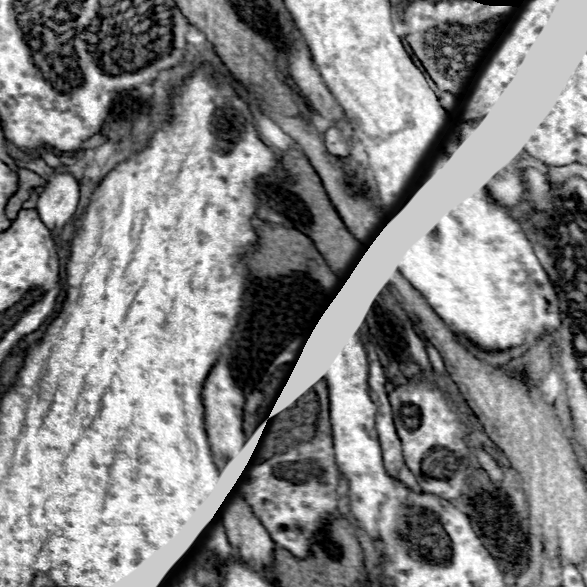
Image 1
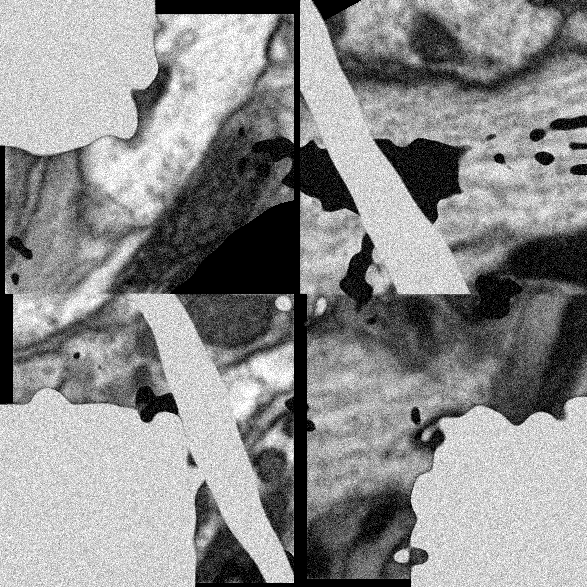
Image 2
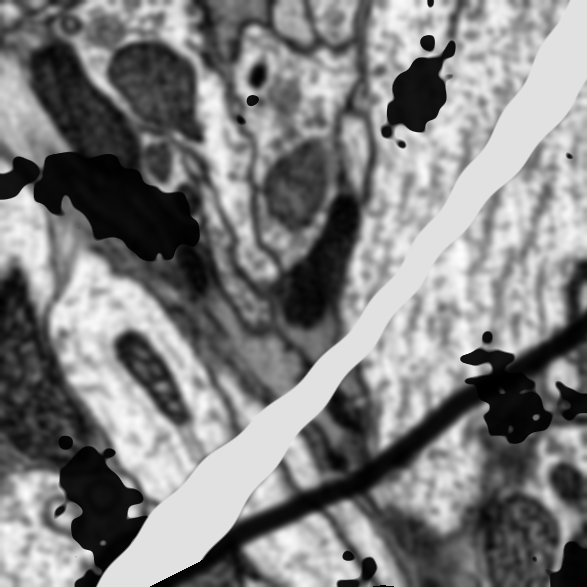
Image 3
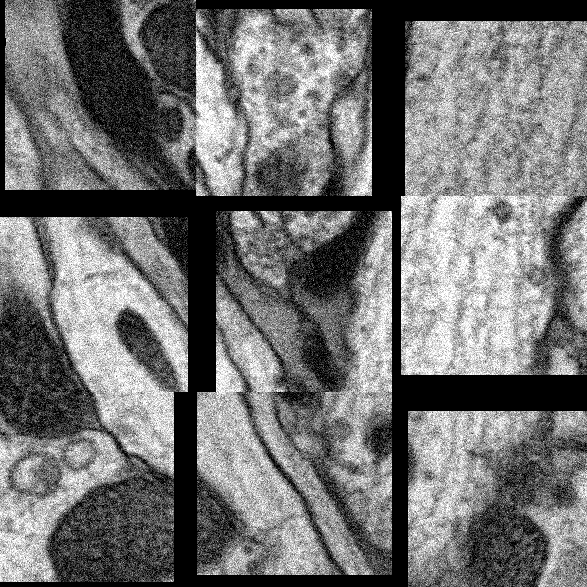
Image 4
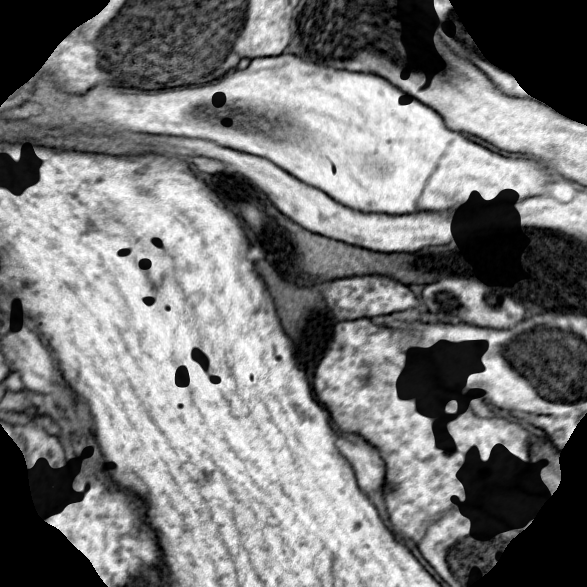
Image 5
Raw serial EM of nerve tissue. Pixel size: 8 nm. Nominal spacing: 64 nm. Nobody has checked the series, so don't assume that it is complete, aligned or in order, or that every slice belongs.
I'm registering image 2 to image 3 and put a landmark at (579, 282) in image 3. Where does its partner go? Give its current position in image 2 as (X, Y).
(481, 79)

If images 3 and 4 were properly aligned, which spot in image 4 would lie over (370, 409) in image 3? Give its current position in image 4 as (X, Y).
(355, 374)

